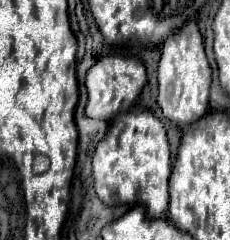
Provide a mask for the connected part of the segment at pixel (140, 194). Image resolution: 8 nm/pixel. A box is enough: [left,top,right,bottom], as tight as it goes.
[93,108,171,218]

